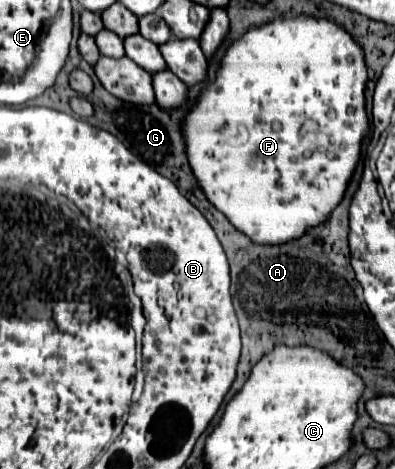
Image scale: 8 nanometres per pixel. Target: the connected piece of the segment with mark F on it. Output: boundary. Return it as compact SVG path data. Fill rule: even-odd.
M297 16L297 20L273 20L273 24L267 24L265 28L251 28L241 40L237 40L227 50L223 64L217 72L215 84L209 86L199 96L199 104L187 114L183 122L187 156L193 174L199 182L199 188L205 192L209 202L213 202L217 210L221 210L229 218L233 226L237 226L241 232L247 232L247 236L257 244L283 244L285 240L303 236L307 226L323 224L325 218L333 212L335 204L339 204L339 200L343 198L347 182L359 160L361 140L367 134L367 114L363 98L365 82L367 82L367 72L365 72L363 52L343 28L333 28L333 24L325 24L325 20L313 20L307 16ZM305 118L317 122L319 132L301 132Z

